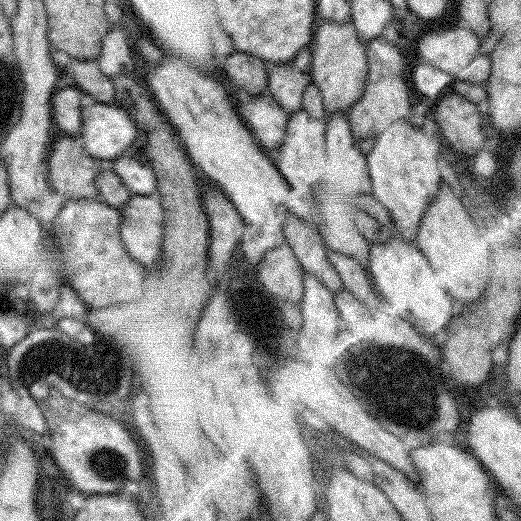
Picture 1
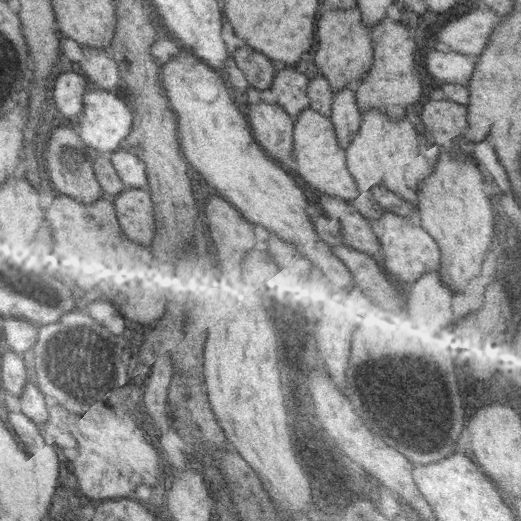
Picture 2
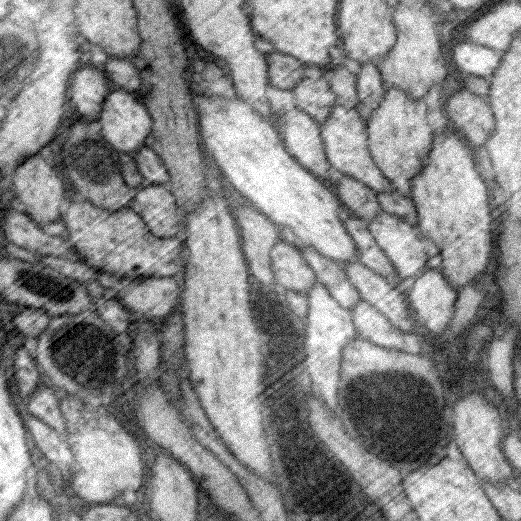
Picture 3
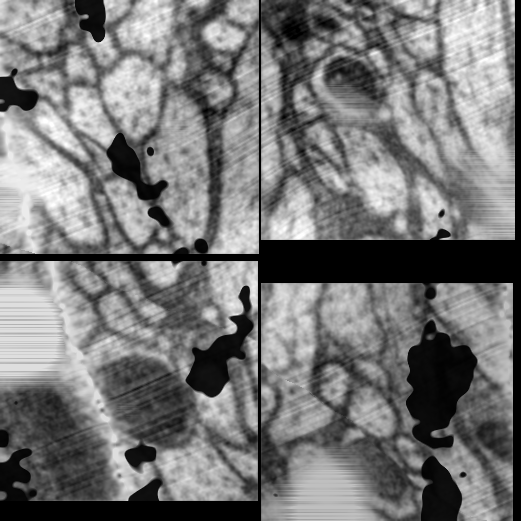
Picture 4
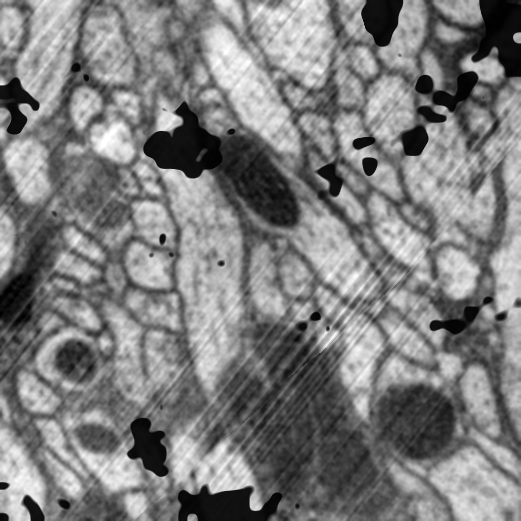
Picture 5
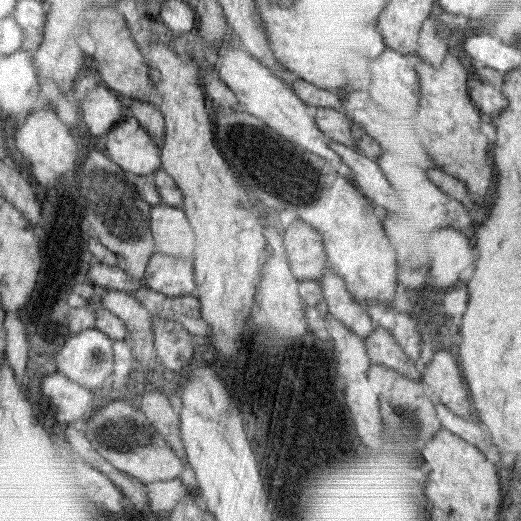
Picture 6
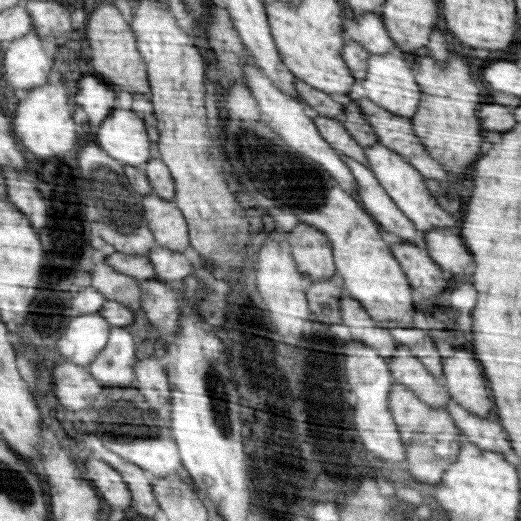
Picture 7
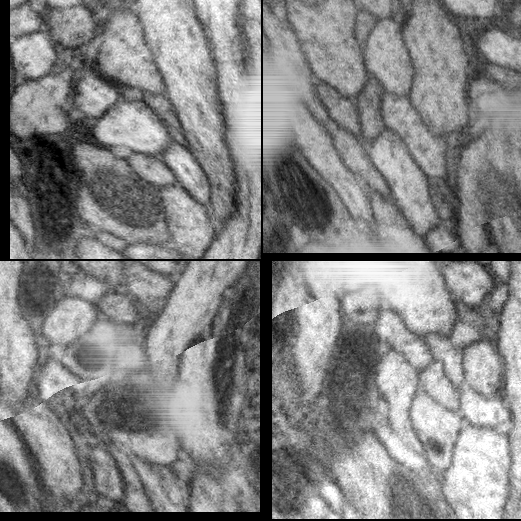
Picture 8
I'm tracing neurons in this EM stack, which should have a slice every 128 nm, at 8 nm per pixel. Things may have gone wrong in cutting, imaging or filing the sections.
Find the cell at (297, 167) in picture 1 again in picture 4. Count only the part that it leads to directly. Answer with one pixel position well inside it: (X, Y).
(88, 116)

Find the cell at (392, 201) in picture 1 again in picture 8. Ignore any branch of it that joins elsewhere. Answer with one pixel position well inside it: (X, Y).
(385, 53)

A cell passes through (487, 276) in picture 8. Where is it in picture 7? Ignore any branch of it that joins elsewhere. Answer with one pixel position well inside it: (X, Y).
(428, 280)

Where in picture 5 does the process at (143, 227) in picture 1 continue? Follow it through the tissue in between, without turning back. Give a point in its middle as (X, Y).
(155, 225)

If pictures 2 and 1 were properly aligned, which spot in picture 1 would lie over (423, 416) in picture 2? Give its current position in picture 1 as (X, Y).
(422, 405)

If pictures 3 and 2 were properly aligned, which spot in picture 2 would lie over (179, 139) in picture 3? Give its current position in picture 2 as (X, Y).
(160, 144)

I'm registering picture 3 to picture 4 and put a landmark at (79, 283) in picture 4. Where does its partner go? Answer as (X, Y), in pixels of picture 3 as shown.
(341, 306)

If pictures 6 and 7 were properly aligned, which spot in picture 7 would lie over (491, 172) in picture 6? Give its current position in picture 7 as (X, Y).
(477, 186)

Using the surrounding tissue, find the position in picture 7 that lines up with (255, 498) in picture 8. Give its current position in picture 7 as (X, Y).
(255, 509)

